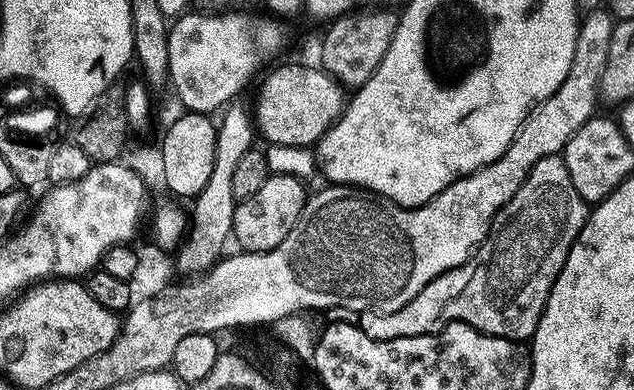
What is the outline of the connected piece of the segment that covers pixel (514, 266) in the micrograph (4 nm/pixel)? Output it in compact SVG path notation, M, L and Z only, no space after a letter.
M553 155L536 169L524 181L520 193L512 197L508 205L496 217L486 242L460 269L441 275L416 301L409 303L400 313L379 315L376 311L364 311L360 315L360 326L372 341L396 341L404 337L420 337L421 335L437 335L438 332L452 323L467 323L468 326L482 331L485 335L495 335L501 339L515 341L533 340L536 329L542 320L548 297L564 269L570 256L570 250L576 245L580 233L586 228L588 204L584 197L572 185L572 173L568 173L568 165L562 155Z

